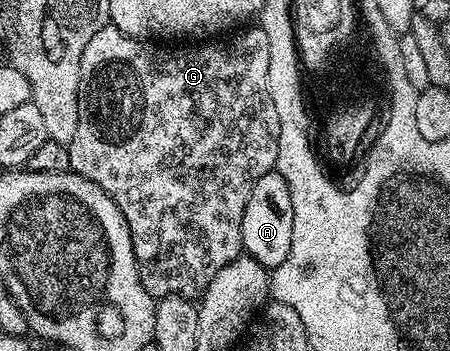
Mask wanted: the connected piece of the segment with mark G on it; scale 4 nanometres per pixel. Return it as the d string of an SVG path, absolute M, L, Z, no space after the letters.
M105 25L84 47L81 63L82 87L78 107L78 126L74 140L70 142L70 169L81 173L90 181L95 181L120 207L130 228L130 238L134 244L134 254L138 260L140 283L152 298L159 299L170 294L194 299L205 293L208 283L228 263L235 261L243 252L242 220L252 195L252 187L260 175L271 172L278 163L278 140L280 139L280 119L276 119L276 103L268 91L268 35L261 27L243 28L243 33L235 32L225 39L210 39L205 43L186 43L183 49L161 49L161 44L146 39L129 37L114 25Z

